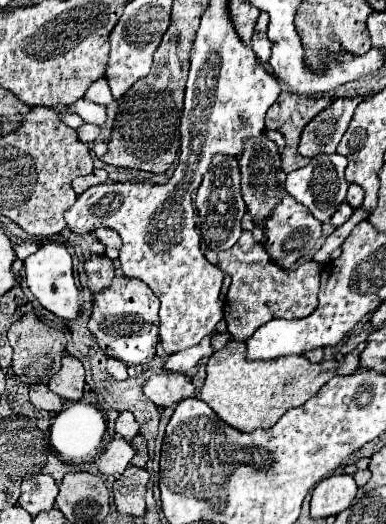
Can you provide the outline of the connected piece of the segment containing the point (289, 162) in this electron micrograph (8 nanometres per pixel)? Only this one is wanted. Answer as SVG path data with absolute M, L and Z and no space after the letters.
M282 92L278 100L266 112L266 128L276 130L286 138L282 150L282 170L288 174L306 166L310 160L300 156L298 142L304 126L332 104L330 96L294 96L292 92Z

